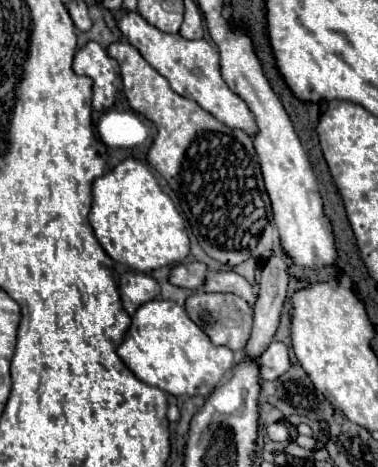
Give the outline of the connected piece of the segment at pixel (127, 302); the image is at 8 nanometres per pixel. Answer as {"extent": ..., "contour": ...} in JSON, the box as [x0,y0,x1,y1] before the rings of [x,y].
{"extent":[119,271,159,315],"contour":[[[127,271],[119,279],[121,289],[121,301],[129,315],[135,313],[135,309],[155,297],[159,297],[159,283],[145,273],[139,271]]]}

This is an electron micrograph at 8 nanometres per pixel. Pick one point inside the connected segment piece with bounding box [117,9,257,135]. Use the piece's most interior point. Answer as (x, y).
(192, 68)

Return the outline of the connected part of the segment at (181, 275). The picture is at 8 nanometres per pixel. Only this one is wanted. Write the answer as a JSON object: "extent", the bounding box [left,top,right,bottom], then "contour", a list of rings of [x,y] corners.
{"extent":[169,261,209,291],"contour":[[[199,261],[181,263],[181,265],[175,265],[175,267],[173,267],[169,281],[171,281],[173,285],[199,291],[199,289],[203,289],[203,285],[205,285],[207,271],[209,271],[207,265],[205,265],[205,263],[199,263]]]}

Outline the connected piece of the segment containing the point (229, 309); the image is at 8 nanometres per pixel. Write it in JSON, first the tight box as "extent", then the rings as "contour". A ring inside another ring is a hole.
{"extent":[185,291,253,351],"contour":[[[199,291],[199,293],[193,293],[191,297],[187,297],[185,309],[187,309],[189,319],[197,327],[201,327],[215,345],[225,345],[225,347],[231,347],[235,351],[235,349],[245,347],[245,343],[249,341],[249,335],[251,335],[251,325],[253,325],[253,309],[247,307],[247,303],[245,303],[245,313],[243,315],[241,315],[241,305],[239,305],[239,321],[237,321],[237,301],[239,299],[233,293],[205,293],[205,291]]]}

